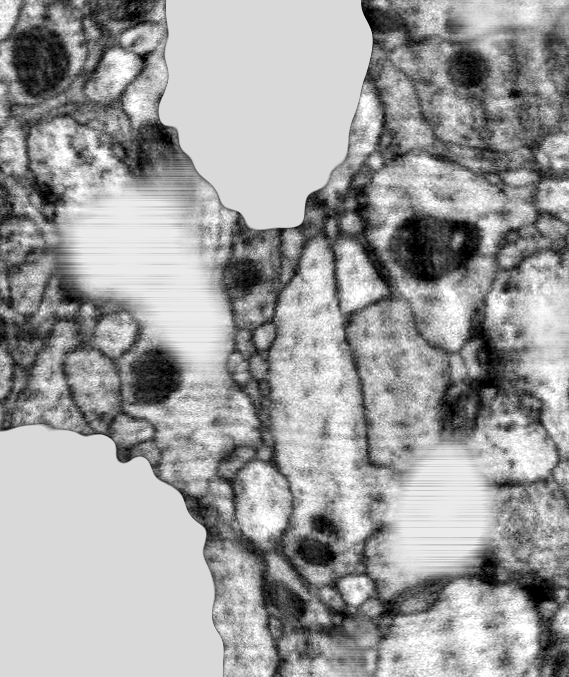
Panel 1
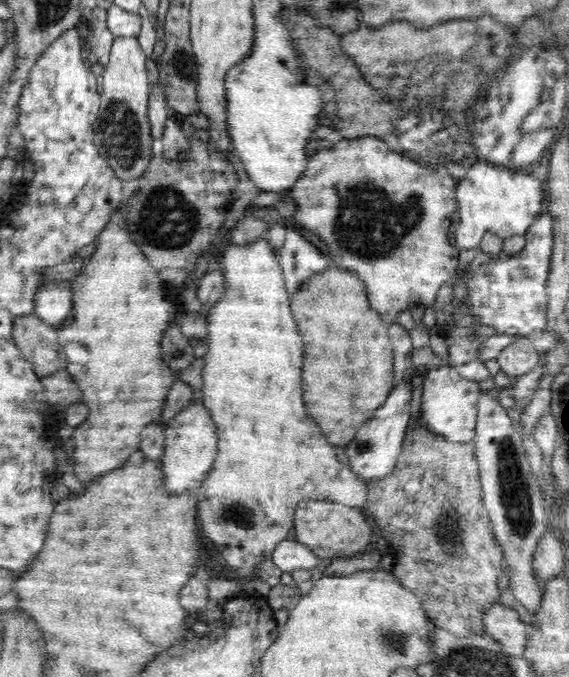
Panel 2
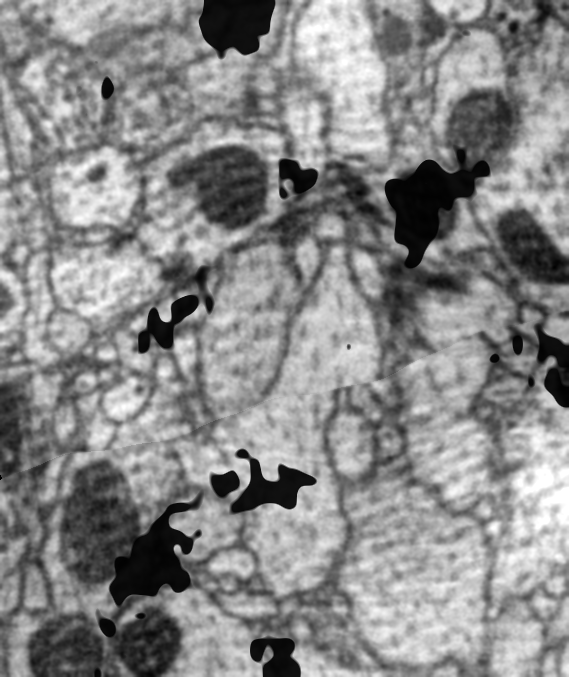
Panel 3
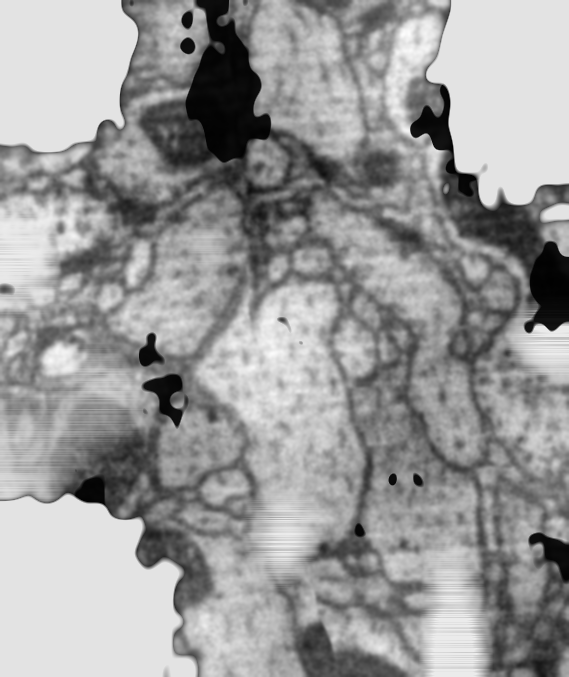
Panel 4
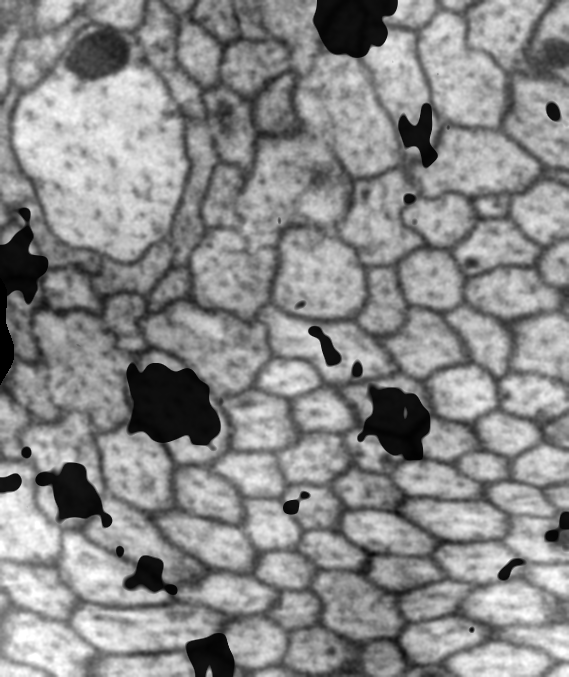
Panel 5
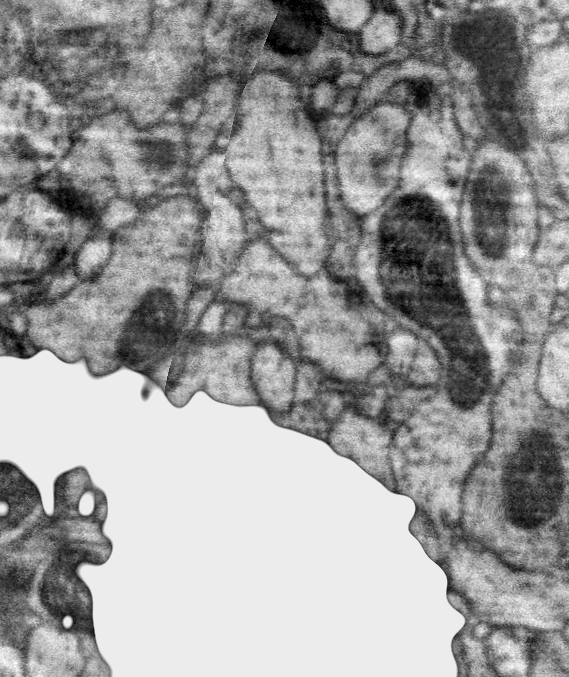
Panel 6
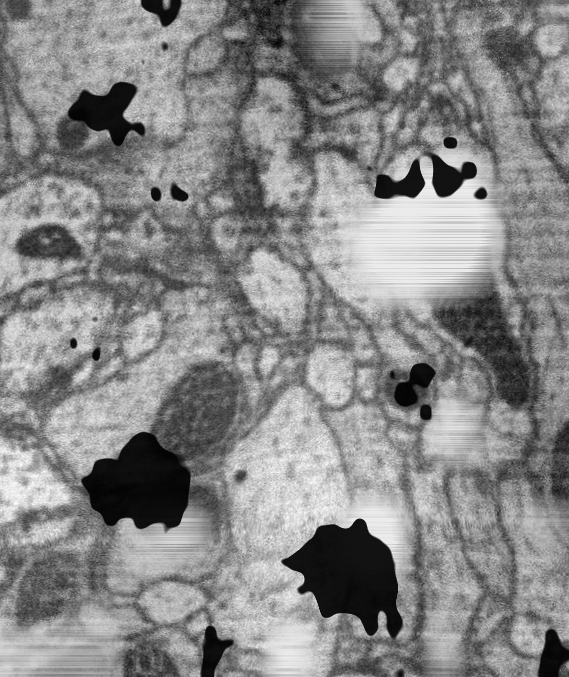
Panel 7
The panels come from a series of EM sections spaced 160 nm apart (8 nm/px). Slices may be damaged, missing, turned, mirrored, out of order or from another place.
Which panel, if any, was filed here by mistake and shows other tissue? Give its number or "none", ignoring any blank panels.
5

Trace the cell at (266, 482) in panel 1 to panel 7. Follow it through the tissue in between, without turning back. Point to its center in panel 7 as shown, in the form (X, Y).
(328, 370)

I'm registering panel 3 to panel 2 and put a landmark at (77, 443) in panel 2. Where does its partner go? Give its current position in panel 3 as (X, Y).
(482, 450)

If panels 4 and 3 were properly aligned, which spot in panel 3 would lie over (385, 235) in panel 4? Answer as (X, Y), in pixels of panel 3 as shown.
(426, 272)

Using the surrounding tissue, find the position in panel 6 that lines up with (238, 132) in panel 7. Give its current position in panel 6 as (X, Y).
(206, 54)

